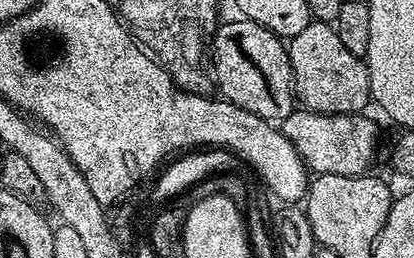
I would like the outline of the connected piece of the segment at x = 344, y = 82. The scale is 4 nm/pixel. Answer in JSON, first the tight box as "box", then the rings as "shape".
{"box":[287,20,372,114],"shape":[[[313,20],[305,32],[297,32],[297,36],[290,39],[287,55],[291,61],[295,96],[302,109],[312,110],[314,114],[363,114],[366,111],[367,102],[369,106],[372,101],[367,63],[341,44],[341,36],[337,36],[334,25]]]}

